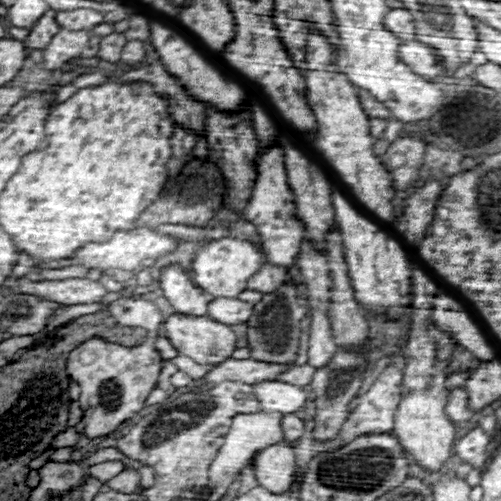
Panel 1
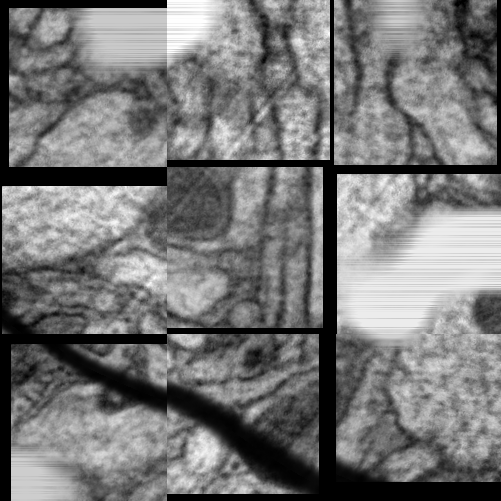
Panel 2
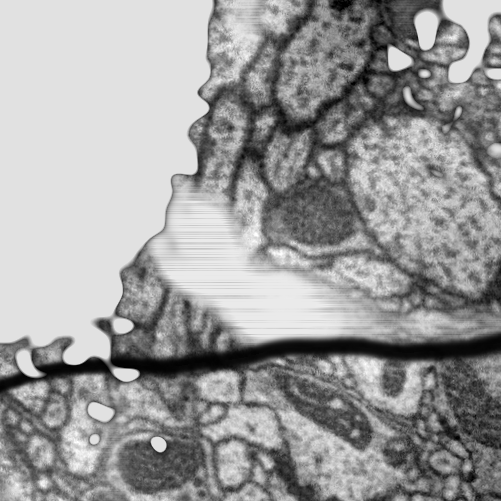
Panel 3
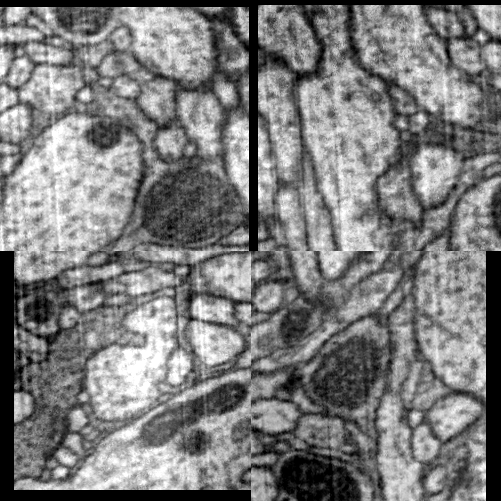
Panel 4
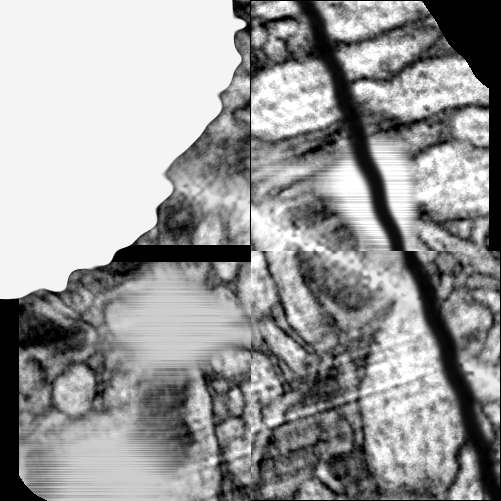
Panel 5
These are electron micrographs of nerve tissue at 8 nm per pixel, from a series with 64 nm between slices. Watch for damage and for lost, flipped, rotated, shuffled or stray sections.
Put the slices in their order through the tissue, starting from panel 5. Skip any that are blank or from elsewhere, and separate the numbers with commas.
5, 4, 2, 3, 1

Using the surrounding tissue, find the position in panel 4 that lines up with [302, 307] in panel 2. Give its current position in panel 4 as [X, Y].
[317, 276]

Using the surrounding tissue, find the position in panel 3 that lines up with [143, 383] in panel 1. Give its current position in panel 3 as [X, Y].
[362, 370]

